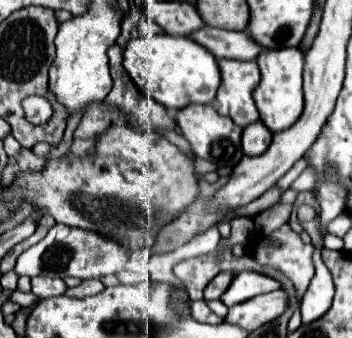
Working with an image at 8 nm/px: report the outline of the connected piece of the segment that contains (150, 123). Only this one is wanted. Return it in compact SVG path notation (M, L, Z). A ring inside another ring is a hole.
M114 44L107 51L110 72L113 76L113 88L105 100L109 104L117 106L119 110L131 114L133 120L149 132L175 128L175 120L169 118L167 110L161 104L155 104L155 100L151 100L149 96L143 96L143 92L139 92L139 88L135 88L133 80L129 78L125 68L123 68L122 53L123 48L117 44Z

